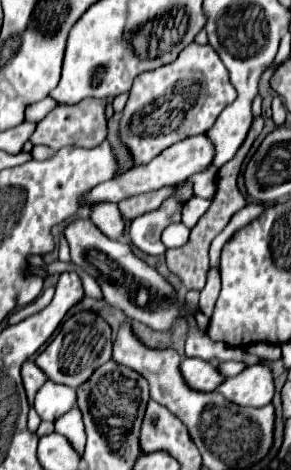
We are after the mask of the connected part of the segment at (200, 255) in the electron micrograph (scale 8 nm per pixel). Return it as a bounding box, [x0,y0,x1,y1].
[167,118,263,290]

